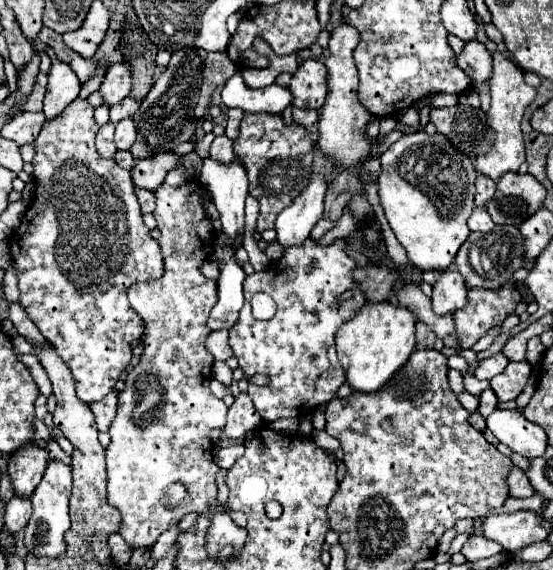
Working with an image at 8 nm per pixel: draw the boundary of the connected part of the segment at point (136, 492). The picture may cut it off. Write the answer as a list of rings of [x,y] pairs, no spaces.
[[[190,181],[190,187],[158,187],[156,189],[156,209],[154,217],[162,237],[158,239],[164,255],[164,275],[158,281],[134,283],[128,289],[128,299],[134,311],[146,321],[146,329],[142,341],[146,349],[140,357],[140,363],[130,371],[126,379],[126,387],[118,399],[118,413],[114,423],[110,425],[112,443],[106,449],[106,473],[108,473],[108,503],[120,511],[122,525],[120,535],[132,547],[154,547],[158,537],[168,531],[170,525],[178,523],[186,513],[210,513],[212,529],[216,541],[224,541],[236,549],[238,545],[238,527],[230,513],[220,511],[216,499],[216,475],[220,467],[214,463],[212,455],[212,429],[222,429],[226,423],[228,407],[222,399],[214,397],[208,383],[212,379],[212,363],[214,357],[206,351],[204,341],[208,337],[206,319],[210,307],[214,307],[216,291],[214,281],[206,279],[200,273],[200,265],[208,259],[212,249],[212,223],[204,213],[204,199],[210,193],[198,183]]]

